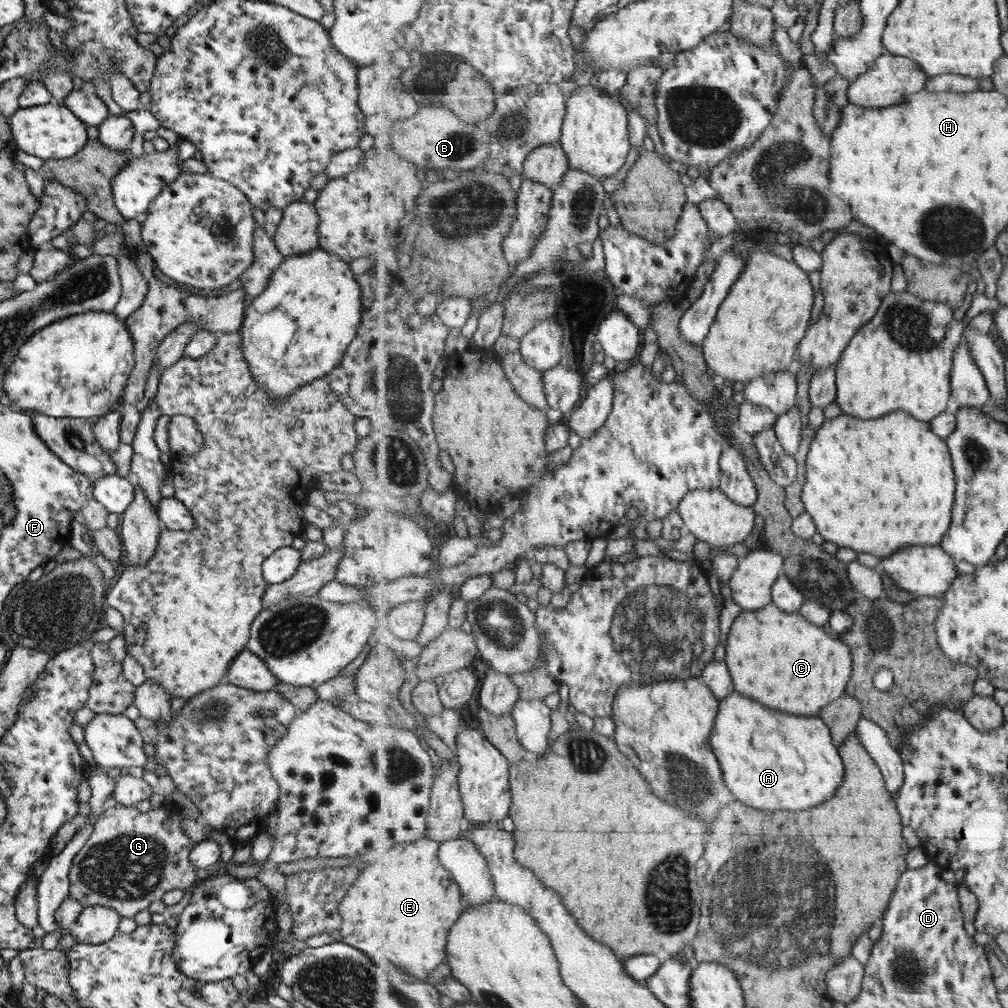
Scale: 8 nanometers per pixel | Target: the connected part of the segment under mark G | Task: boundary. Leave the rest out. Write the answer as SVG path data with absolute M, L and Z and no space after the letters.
M108 806L103 814L98 816L85 844L70 862L68 896L82 907L103 906L113 909L120 917L132 918L154 900L161 900L164 892L173 889L185 890L193 886L197 882L196 868L188 861L187 856L194 842L179 827L179 817L182 816L166 814L161 808L140 812L135 806Z

